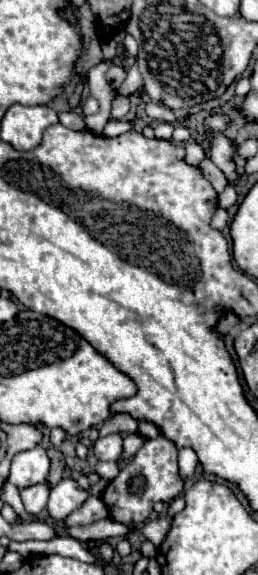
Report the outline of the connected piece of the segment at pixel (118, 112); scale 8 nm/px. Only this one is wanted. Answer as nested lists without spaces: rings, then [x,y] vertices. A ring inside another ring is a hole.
[[[116,95],[112,101],[112,119],[122,119],[128,113],[128,97],[126,95]]]

